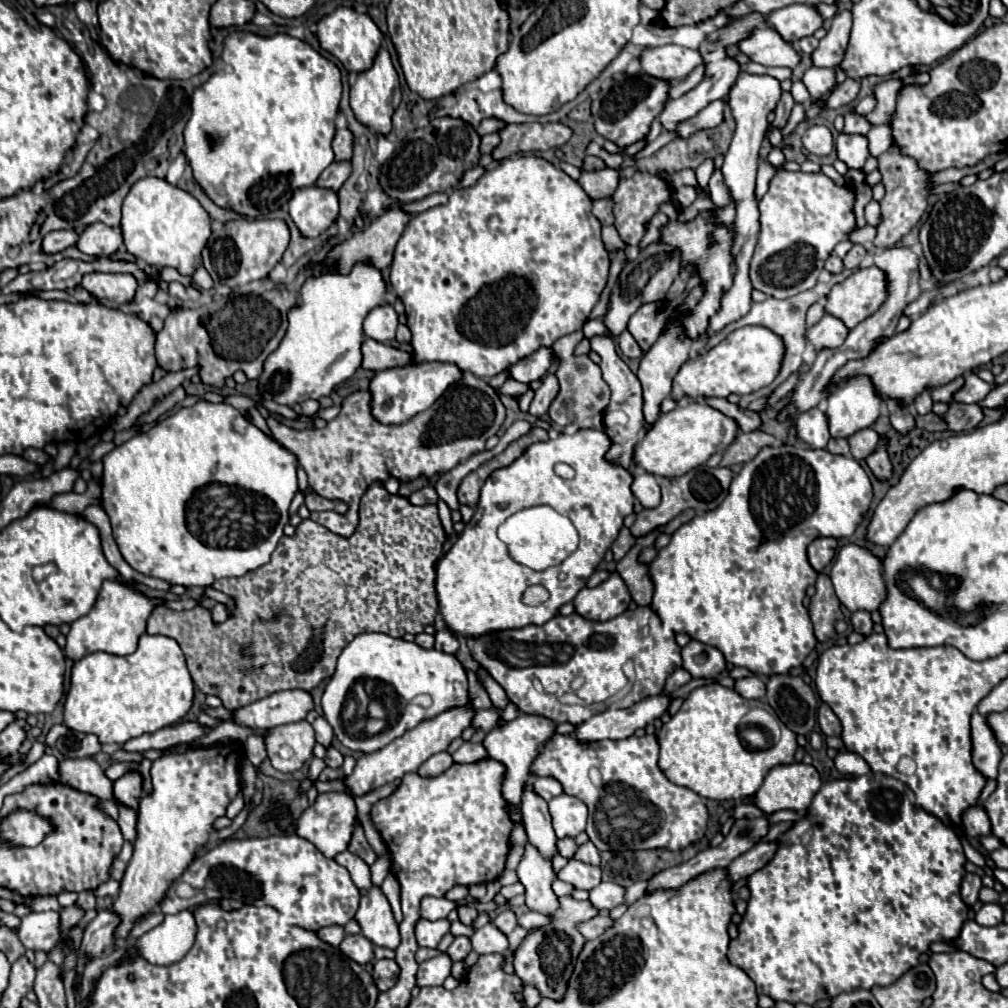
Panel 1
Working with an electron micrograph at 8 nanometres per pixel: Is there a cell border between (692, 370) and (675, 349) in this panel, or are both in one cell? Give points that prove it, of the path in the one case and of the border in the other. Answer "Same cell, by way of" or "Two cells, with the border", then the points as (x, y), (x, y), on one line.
Two cells, with the border (671, 397), (671, 393), (673, 390), (673, 377), (676, 376), (676, 374), (678, 374), (680, 368), (689, 360), (689, 357), (691, 355)

